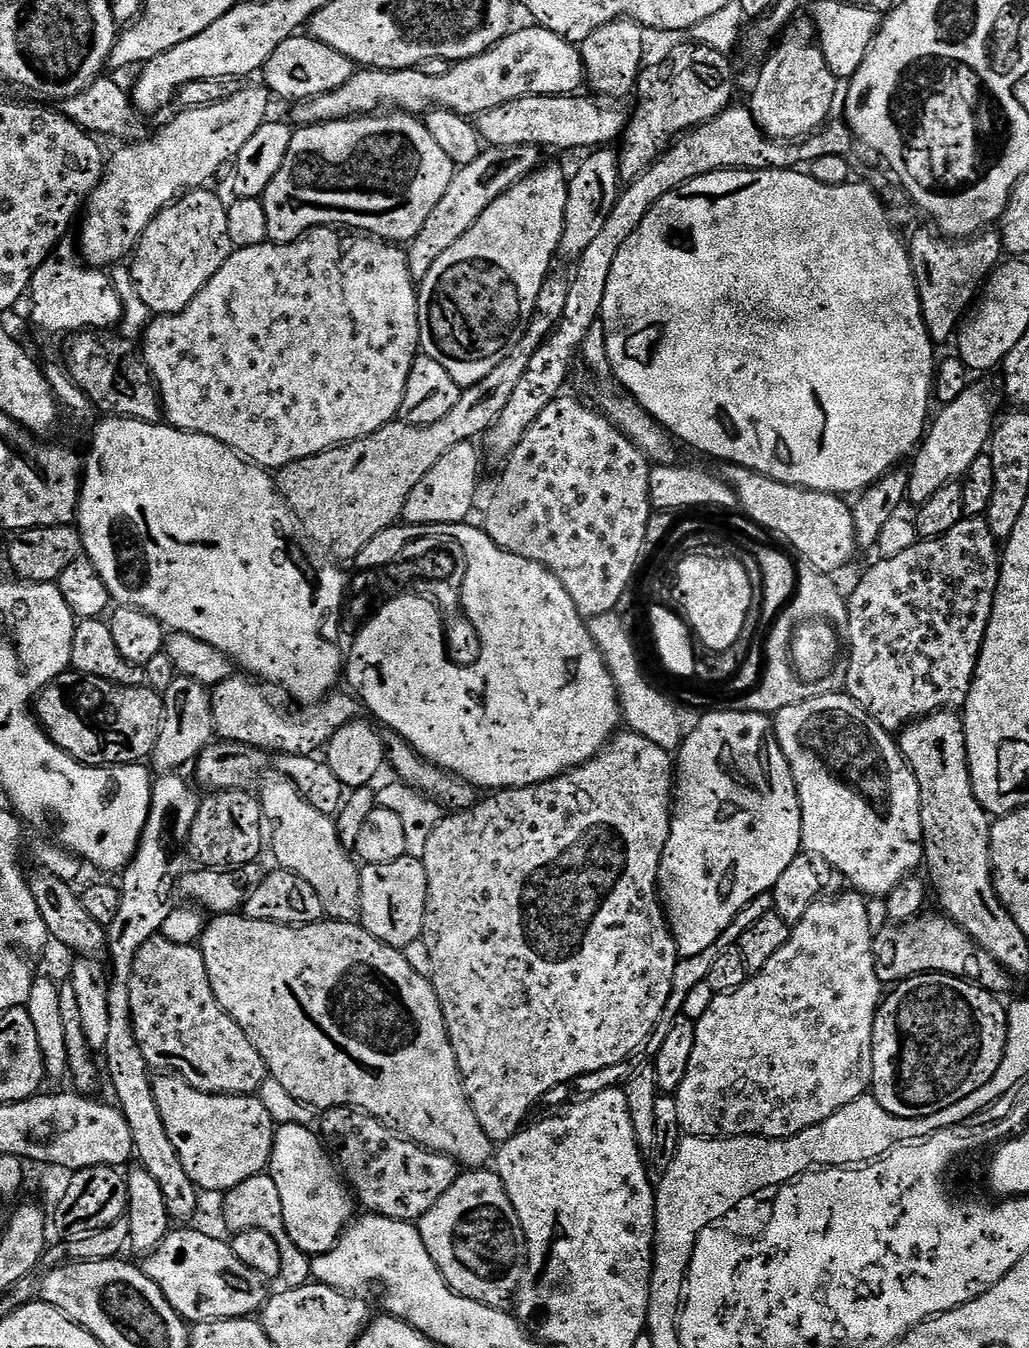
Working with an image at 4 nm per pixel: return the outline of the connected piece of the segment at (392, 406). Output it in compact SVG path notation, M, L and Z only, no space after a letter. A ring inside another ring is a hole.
M314 228L306 236L292 244L259 244L249 248L237 248L226 258L222 270L198 290L194 302L186 310L169 316L149 319L142 337L142 355L148 373L156 382L160 393L162 416L178 430L194 434L206 434L228 448L234 449L245 460L265 470L279 470L290 462L310 458L319 452L349 444L351 440L366 438L374 430L391 424L397 419L406 394L406 382L410 378L410 366L414 366L420 352L420 323L418 322L417 281L412 279L408 254L403 247L375 238L343 240L339 231L332 228Z

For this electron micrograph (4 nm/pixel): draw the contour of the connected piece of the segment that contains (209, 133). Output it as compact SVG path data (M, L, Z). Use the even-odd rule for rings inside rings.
M241 87L238 94L234 94L226 102L218 102L214 106L202 106L201 108L186 108L177 111L177 116L169 122L165 128L160 128L152 137L141 138L135 142L125 143L116 153L111 153L104 169L104 177L100 185L92 191L86 199L86 207L82 212L84 225L80 228L80 240L78 239L78 252L83 263L89 268L107 269L116 266L120 260L129 255L135 249L136 243L142 238L146 226L155 216L164 209L167 204L173 204L179 200L185 192L194 192L197 188L203 188L209 182L216 180L218 166L232 164L235 161L238 150L250 142L254 130L258 130L269 119L268 100L270 93L267 88Z

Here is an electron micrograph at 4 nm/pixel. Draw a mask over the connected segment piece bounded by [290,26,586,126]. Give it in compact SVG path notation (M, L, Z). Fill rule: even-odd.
M539 26L520 28L509 31L490 50L478 54L474 58L455 61L446 74L426 74L422 68L365 68L353 71L350 82L338 86L338 90L330 90L330 94L318 94L309 100L301 100L290 117L296 126L309 124L325 124L335 120L349 120L351 116L370 116L381 110L395 110L409 114L427 114L434 108L445 108L459 116L475 118L486 114L486 110L494 110L494 106L502 106L502 102L514 102L514 98L530 98L531 96L570 96L579 93L585 87L584 63L580 57L580 49L571 40L564 40L554 30L546 30Z

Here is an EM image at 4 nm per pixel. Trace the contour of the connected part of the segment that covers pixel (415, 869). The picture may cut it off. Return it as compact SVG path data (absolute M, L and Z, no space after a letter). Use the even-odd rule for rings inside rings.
M403 856L398 858L398 862L363 865L360 870L360 885L362 902L359 923L363 924L367 932L374 934L378 942L402 950L410 946L410 942L423 937L428 897L423 859Z

